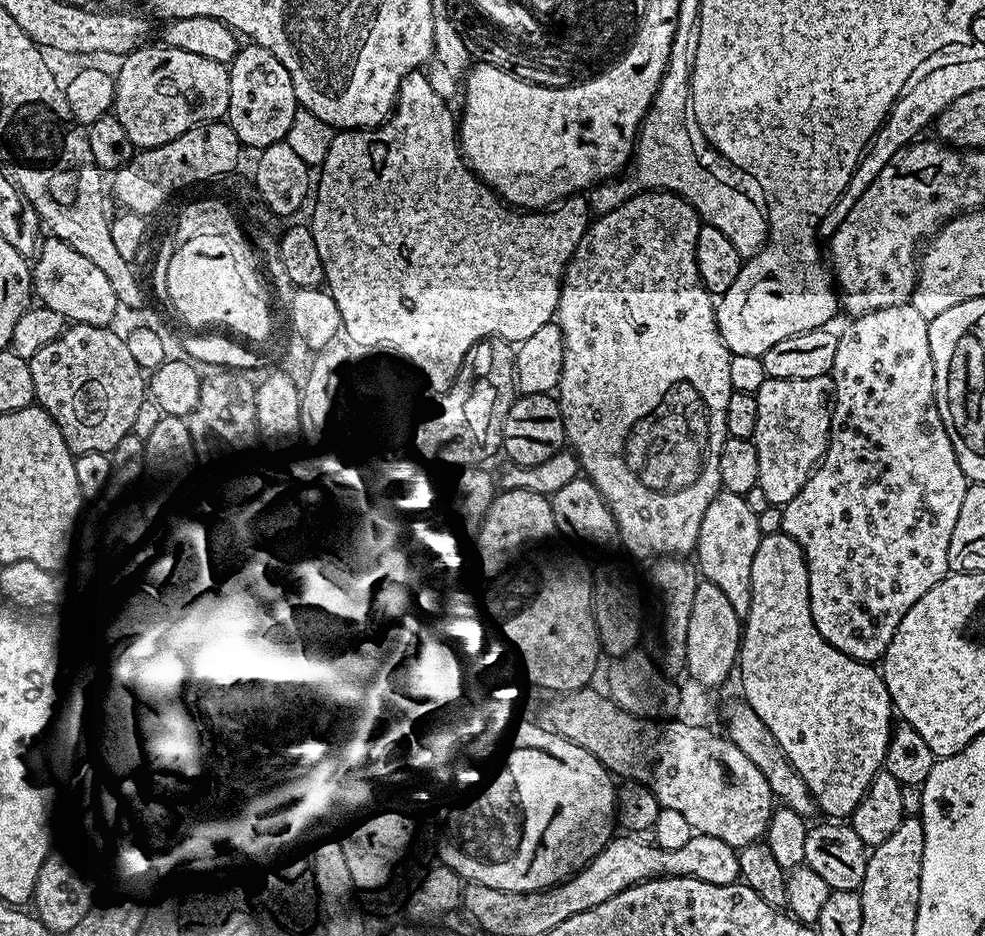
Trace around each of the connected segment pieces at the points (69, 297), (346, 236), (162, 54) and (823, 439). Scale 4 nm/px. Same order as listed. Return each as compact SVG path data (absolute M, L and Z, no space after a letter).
M47 237L41 243L32 269L32 288L37 301L43 307L62 314L71 323L106 326L119 311L117 294L107 281L106 274L94 262L87 261L73 247L56 237Z
M423 71L406 74L396 98L396 107L383 124L374 128L340 130L333 135L330 150L318 168L320 185L317 183L314 188L316 205L312 208L312 220L310 219L314 243L318 245L318 255L322 258L326 288L341 311L343 335L348 335L354 343L361 344L364 348L372 348L375 344L389 344L392 347L389 349L403 356L417 373L420 371L424 375L423 383L437 393L451 388L466 354L480 340L486 340L489 336L501 336L503 340L519 342L530 338L530 334L535 334L542 326L553 323L560 301L560 285L564 282L564 269L568 267L578 242L582 242L582 234L588 232L590 223L590 200L584 194L570 196L551 210L521 210L505 204L493 188L488 187L475 172L466 167L460 151L458 120L455 115L452 117L448 106L449 101L431 88Z
M145 46L128 53L119 61L120 73L117 71L114 76L116 82L114 114L118 122L122 122L126 134L130 134L132 145L140 150L162 146L197 127L201 122L216 122L227 117L230 102L230 78L225 65L210 62L210 58L201 58L198 54L190 54L190 50L152 47Z
M826 375L797 380L768 379L754 395L758 402L758 426L754 437L758 450L758 486L766 494L769 505L783 506L806 486L828 448L834 399L832 378Z

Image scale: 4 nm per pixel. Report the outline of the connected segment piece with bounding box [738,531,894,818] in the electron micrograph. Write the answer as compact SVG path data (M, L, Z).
M782 531L775 532L769 536L761 536L758 542L758 551L754 553L754 566L750 570L750 582L752 583L752 601L750 602L748 615L742 624L740 654L738 657L740 688L744 691L742 699L744 703L752 707L754 714L758 714L758 718L762 718L766 730L770 730L770 734L774 734L774 738L778 738L778 746L782 746L786 758L790 758L794 770L798 770L798 774L802 774L802 780L806 782L806 786L812 791L812 796L817 802L819 811L821 813L825 812L828 815L825 817L828 818L851 817L853 810L858 807L864 795L868 793L868 787L874 782L877 772L883 769L886 750L892 737L894 709L890 694L886 690L886 682L883 675L877 669L875 672L872 669L875 667L871 663L855 660L853 656L842 654L842 650L830 646L830 642L826 642L826 638L822 638L818 626L814 626L814 618L810 610L810 590L808 589L806 558L804 557L804 551L798 546L798 542L794 542L794 538L790 538Z

